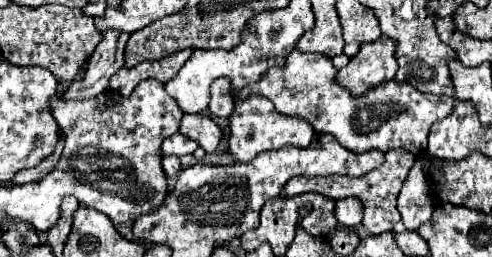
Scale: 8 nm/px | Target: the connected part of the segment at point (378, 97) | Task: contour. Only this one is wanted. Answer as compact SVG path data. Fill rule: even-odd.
M293 49L287 57L285 67L271 67L255 85L251 85L249 89L243 89L239 93L239 97L247 97L249 93L261 93L267 99L273 101L275 109L283 115L299 115L305 117L315 131L319 133L331 133L343 147L353 149L357 153L365 151L365 149L381 149L381 151L389 151L389 149L407 149L413 155L421 155L423 151L427 151L427 135L433 123L449 117L453 113L455 107L455 99L447 97L447 95L423 95L417 89L413 89L411 85L405 83L397 83L397 81L389 81L385 85L379 85L377 89L371 89L371 93L365 93L365 97L349 97L349 93L345 89L341 89L339 85L333 83L337 69L331 63L331 57L323 57L321 53L303 53L299 49Z

